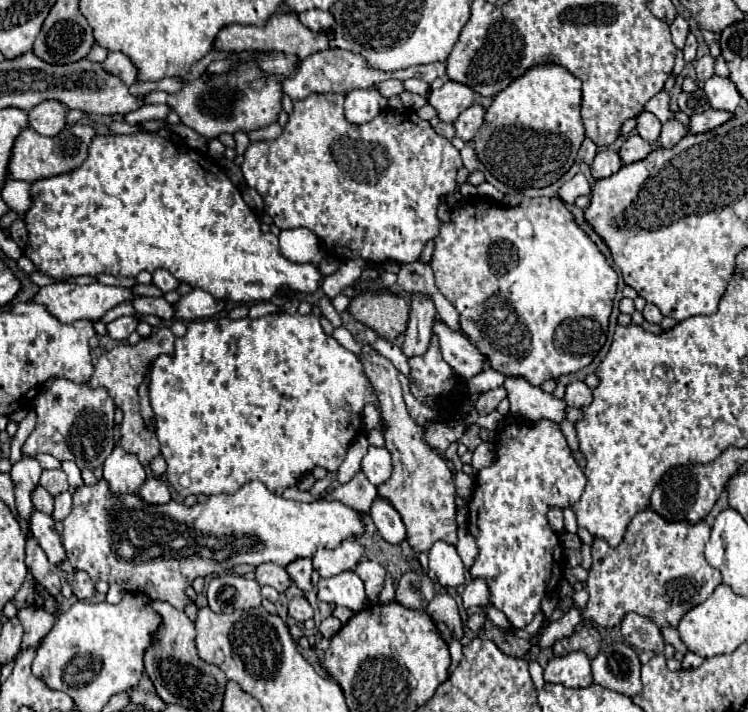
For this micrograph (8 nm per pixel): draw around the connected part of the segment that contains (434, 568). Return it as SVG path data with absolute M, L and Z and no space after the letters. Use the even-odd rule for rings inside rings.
M436 542L428 552L428 576L446 588L456 588L466 580L466 568L452 544Z

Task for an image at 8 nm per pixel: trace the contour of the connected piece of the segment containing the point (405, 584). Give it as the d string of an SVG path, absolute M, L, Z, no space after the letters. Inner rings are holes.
M408 570L400 576L396 586L396 602L404 604L406 608L426 608L434 598L434 582L424 572Z

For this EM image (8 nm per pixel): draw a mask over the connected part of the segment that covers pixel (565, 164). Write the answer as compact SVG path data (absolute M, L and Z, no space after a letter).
M562 66L530 68L508 88L494 96L484 124L474 138L474 152L486 170L510 188L544 188L564 176L578 156L584 140L580 120L582 82Z

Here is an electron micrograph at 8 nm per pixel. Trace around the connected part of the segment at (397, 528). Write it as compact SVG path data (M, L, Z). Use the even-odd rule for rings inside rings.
M376 496L376 500L372 502L372 508L370 508L370 516L374 518L374 524L378 526L378 532L386 542L398 544L406 538L404 522L402 522L400 514L396 512L396 508L388 500Z

